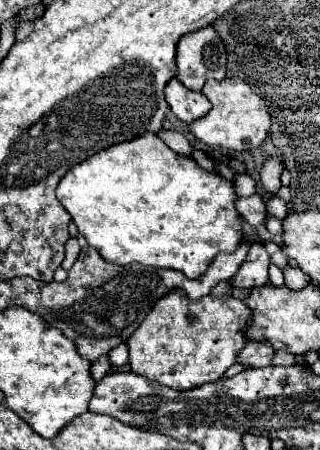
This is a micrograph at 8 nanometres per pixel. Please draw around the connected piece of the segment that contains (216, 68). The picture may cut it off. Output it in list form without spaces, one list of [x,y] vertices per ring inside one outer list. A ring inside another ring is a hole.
[[[208,26],[180,38],[176,50],[178,80],[190,90],[202,90],[208,78],[226,78],[226,46],[220,34]],[[212,62],[212,74],[210,74]]]

